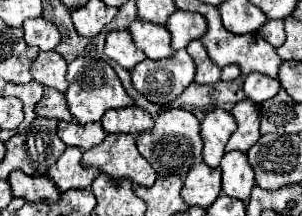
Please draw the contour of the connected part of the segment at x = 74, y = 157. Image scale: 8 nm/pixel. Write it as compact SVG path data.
M67 147L47 175L57 183L57 189L65 193L69 189L87 189L93 183L93 179L99 175L99 169L83 167L81 149Z

